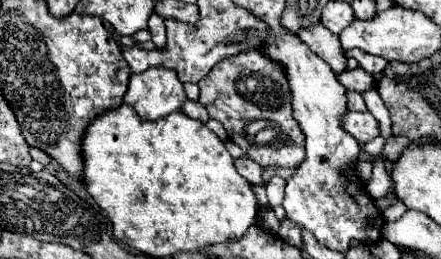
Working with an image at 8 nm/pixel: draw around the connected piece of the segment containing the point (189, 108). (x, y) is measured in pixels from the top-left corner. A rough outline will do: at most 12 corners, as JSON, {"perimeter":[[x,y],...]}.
{"perimeter":[[191,100],[183,104],[181,112],[201,120],[209,120],[207,110]]}

